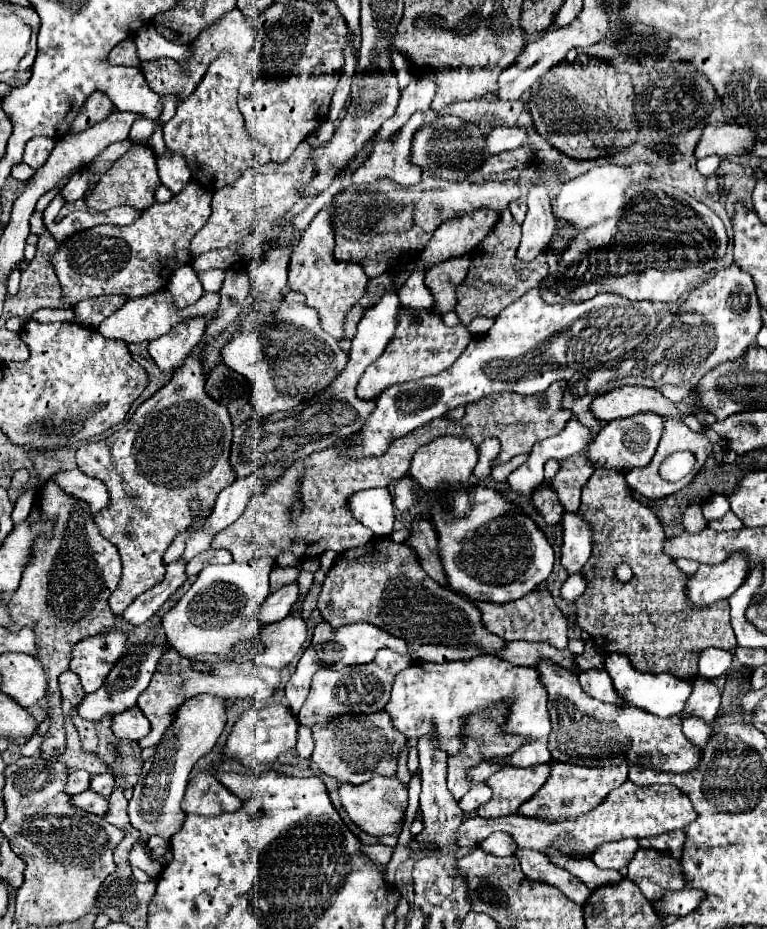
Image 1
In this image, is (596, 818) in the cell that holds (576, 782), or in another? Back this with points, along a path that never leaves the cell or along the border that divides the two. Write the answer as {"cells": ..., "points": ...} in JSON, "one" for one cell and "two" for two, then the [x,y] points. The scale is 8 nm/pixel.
{"cells":"two","points":[[553,822],[585,816],[591,809],[597,808],[597,805],[600,805],[603,799],[613,789],[620,787],[622,783]]}

